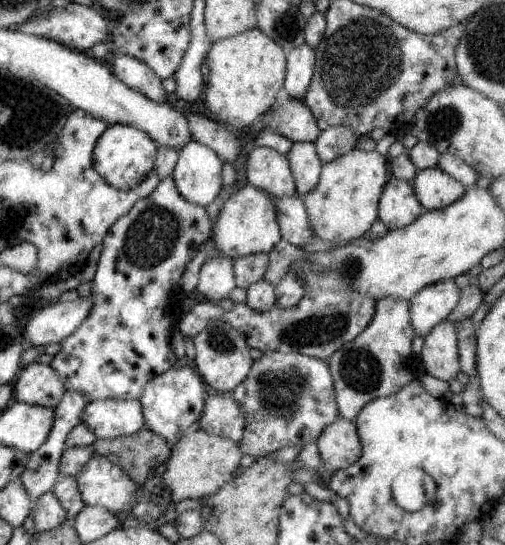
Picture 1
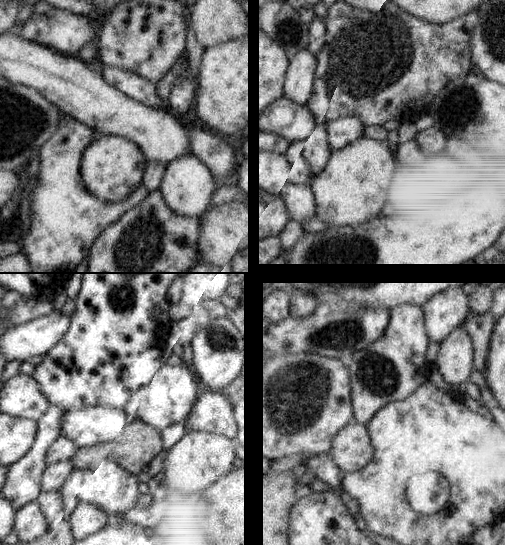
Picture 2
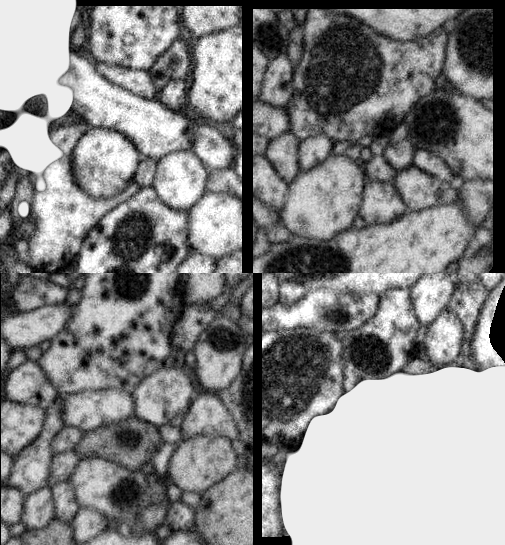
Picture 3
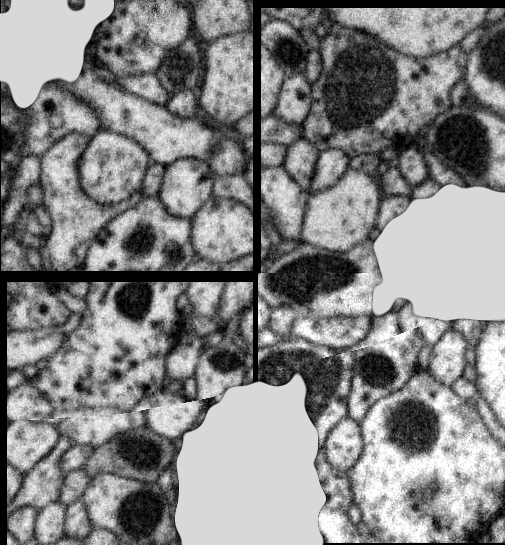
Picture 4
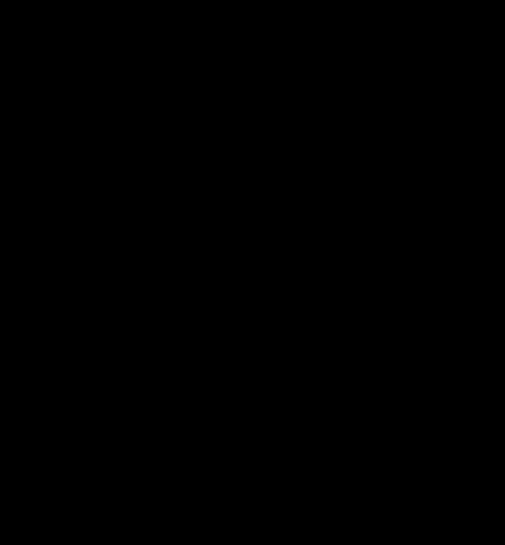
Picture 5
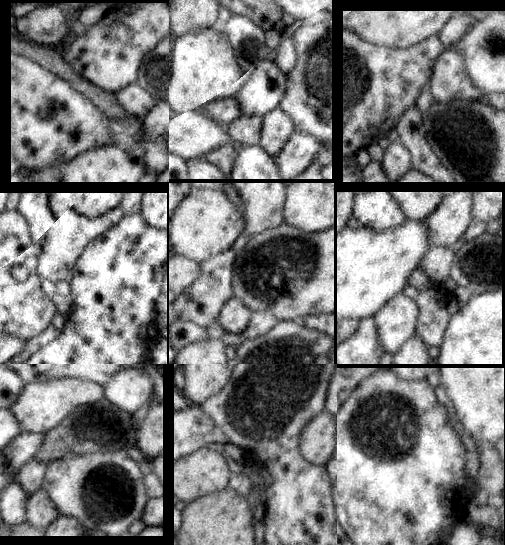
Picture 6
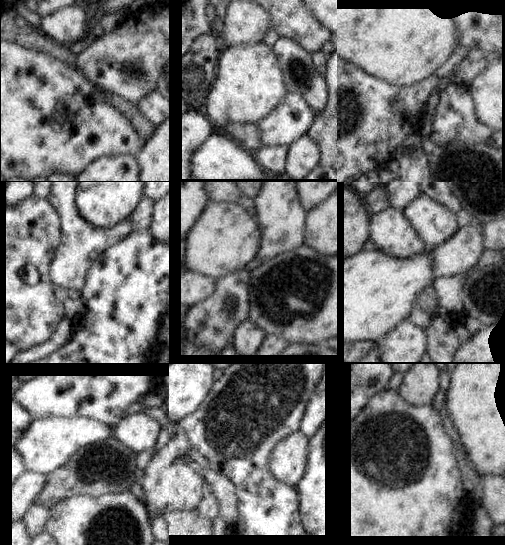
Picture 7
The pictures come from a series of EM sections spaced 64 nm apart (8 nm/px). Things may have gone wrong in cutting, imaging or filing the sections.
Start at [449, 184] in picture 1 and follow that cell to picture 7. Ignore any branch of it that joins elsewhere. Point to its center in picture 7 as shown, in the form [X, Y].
[435, 224]

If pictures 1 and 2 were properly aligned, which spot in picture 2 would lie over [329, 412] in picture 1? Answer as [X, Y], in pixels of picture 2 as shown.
[344, 415]

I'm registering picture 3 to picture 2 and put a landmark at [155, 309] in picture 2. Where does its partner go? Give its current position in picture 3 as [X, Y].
[166, 293]

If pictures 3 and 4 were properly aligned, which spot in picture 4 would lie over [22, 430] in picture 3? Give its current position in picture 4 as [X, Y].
[38, 443]

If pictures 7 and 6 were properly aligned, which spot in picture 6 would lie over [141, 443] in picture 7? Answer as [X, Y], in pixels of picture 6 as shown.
[129, 400]

